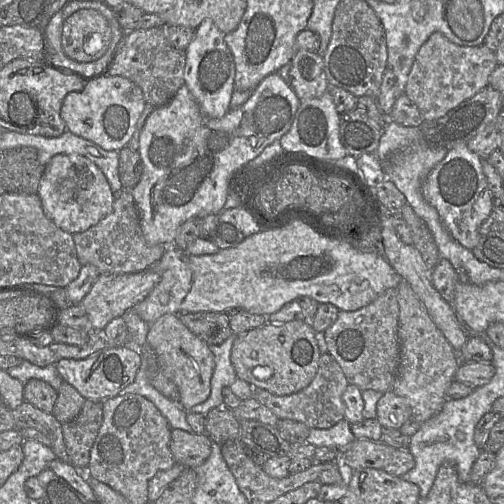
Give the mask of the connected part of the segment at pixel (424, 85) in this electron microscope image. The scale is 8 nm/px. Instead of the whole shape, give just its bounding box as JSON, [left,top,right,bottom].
[405,32,497,120]

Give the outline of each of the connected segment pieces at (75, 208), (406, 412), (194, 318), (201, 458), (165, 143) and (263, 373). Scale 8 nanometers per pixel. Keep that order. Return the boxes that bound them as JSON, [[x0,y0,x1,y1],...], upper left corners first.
[[37,154,114,234],[377,391,412,429],[177,312,232,346],[170,430,213,469],[132,72,300,246],[231,320,321,396]]

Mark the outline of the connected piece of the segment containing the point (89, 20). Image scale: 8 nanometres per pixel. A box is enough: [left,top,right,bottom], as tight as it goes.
[63,10,111,62]

